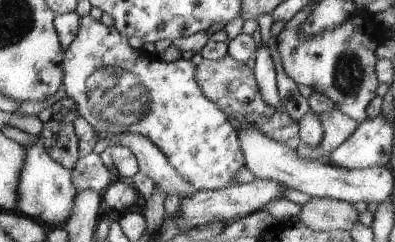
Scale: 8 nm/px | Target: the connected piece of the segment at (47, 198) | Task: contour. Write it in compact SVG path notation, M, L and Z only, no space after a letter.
M40 137L31 138L29 148L25 149L25 164L19 176L18 212L48 226L63 226L72 214L74 199L78 193L79 190L74 186L71 171L48 156Z

